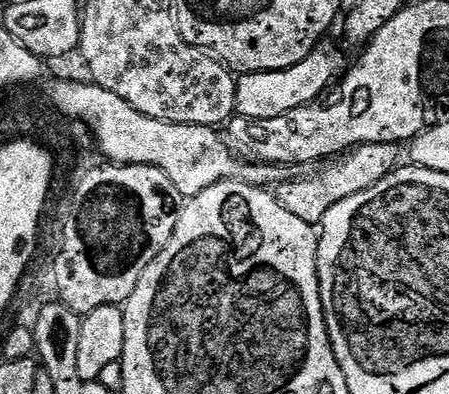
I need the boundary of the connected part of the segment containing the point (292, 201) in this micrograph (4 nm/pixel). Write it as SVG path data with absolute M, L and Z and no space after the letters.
M394 142L356 146L346 157L336 161L332 170L327 170L316 178L292 177L286 182L278 183L273 190L277 204L281 204L281 208L286 208L300 220L312 224L322 223L325 212L329 212L333 204L341 204L341 200L349 200L349 196L357 196L357 192L365 192L373 188L373 184L381 184L385 176L392 174L401 162L399 150L400 147Z

